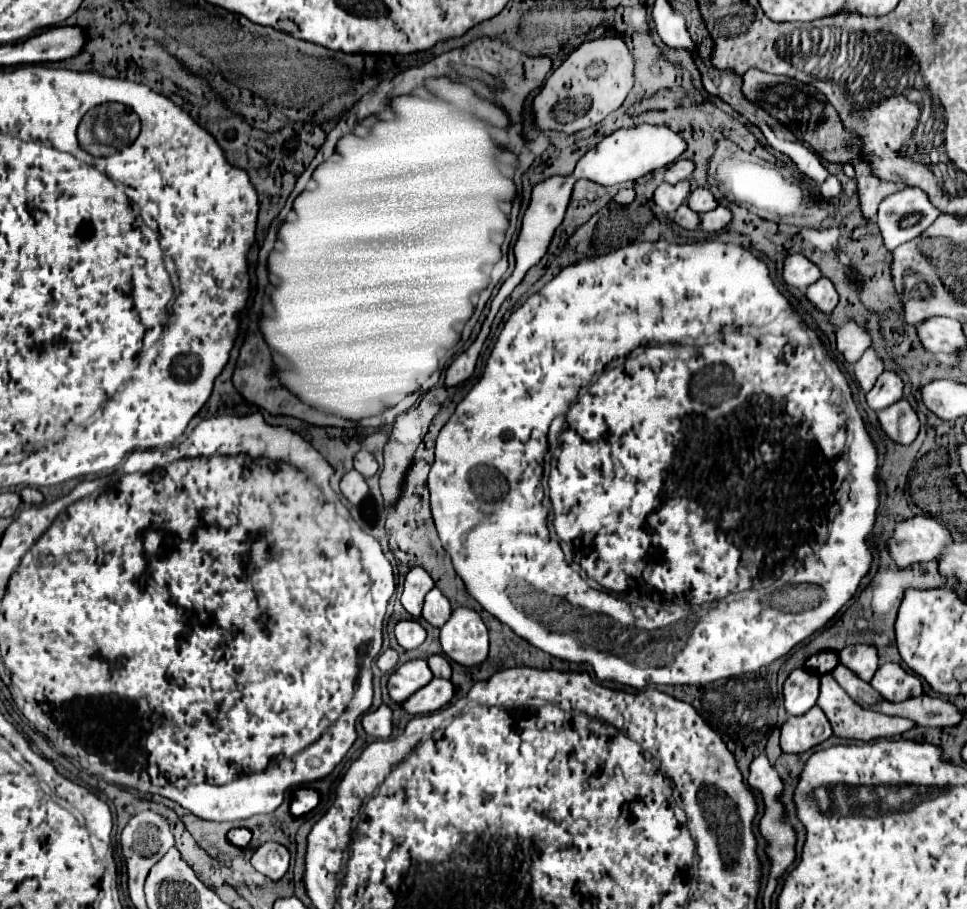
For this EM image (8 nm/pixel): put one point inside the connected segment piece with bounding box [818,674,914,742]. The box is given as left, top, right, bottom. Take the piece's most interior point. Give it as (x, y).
(849, 720)

